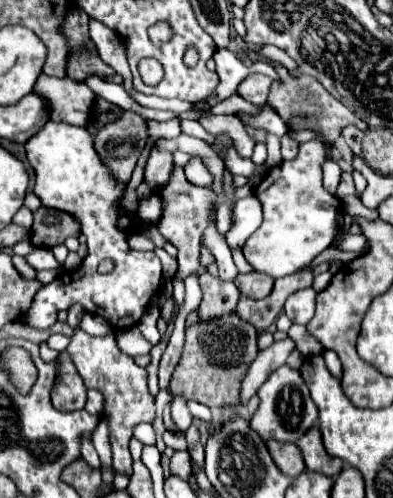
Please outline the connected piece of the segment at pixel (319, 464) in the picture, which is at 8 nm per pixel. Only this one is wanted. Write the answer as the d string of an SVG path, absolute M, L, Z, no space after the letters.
M316 424L296 444L302 450L302 456L304 456L304 462L306 462L306 468L308 470L320 472L320 474L328 474L330 478L334 478L344 468L344 462L340 458L328 456L326 448L322 444L320 428Z

